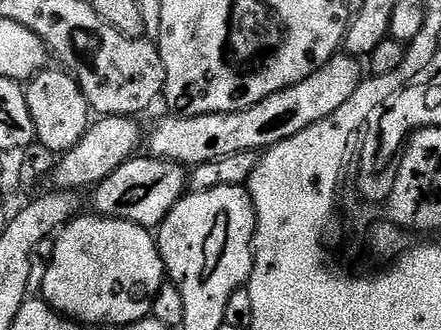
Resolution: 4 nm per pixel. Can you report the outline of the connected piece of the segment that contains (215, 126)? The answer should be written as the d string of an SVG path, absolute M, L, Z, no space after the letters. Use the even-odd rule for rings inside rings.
M339 53L296 86L272 93L272 97L264 97L264 101L243 111L215 115L178 115L170 117L174 119L162 119L148 131L149 154L193 169L204 161L232 157L232 153L261 152L275 147L280 141L308 129L308 125L324 121L324 117L336 113L336 109L340 109L340 105L344 105L344 101L356 93L364 81L364 67L358 63L361 62L355 56Z

